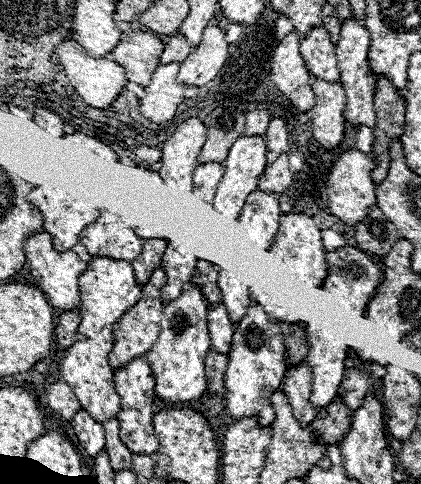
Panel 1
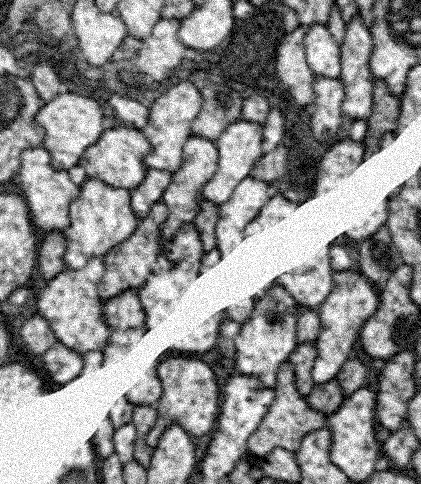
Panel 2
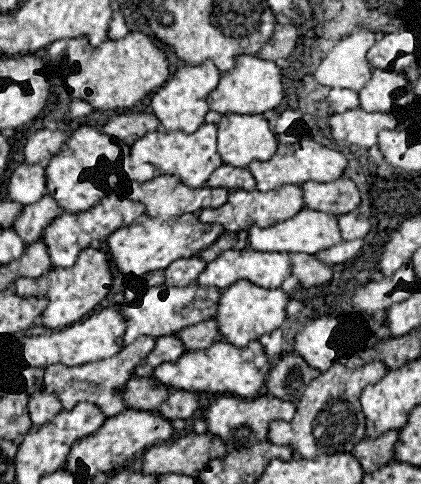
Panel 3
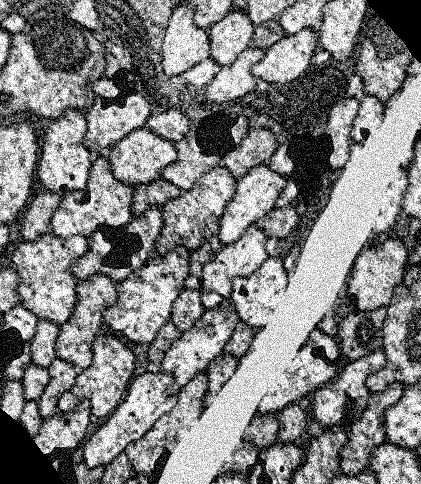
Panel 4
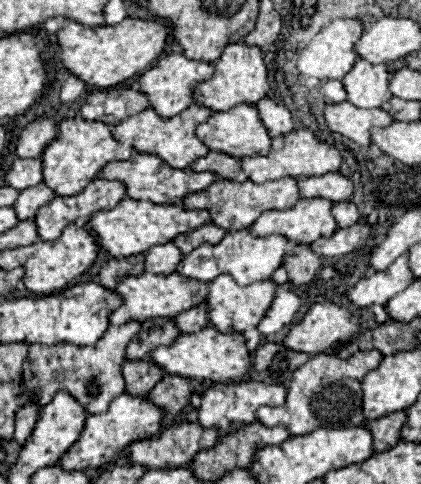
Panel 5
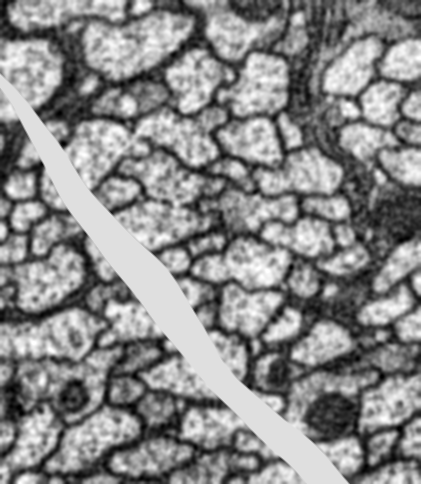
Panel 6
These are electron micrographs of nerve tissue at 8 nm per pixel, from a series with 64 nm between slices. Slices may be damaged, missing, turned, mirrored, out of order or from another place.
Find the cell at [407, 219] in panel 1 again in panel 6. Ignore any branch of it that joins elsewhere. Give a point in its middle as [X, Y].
[323, 406]

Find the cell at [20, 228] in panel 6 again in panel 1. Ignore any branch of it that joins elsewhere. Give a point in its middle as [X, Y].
[120, 455]

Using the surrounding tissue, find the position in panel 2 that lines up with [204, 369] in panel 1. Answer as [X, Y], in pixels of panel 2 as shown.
[217, 332]

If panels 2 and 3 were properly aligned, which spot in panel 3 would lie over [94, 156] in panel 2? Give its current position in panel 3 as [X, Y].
[231, 122]

